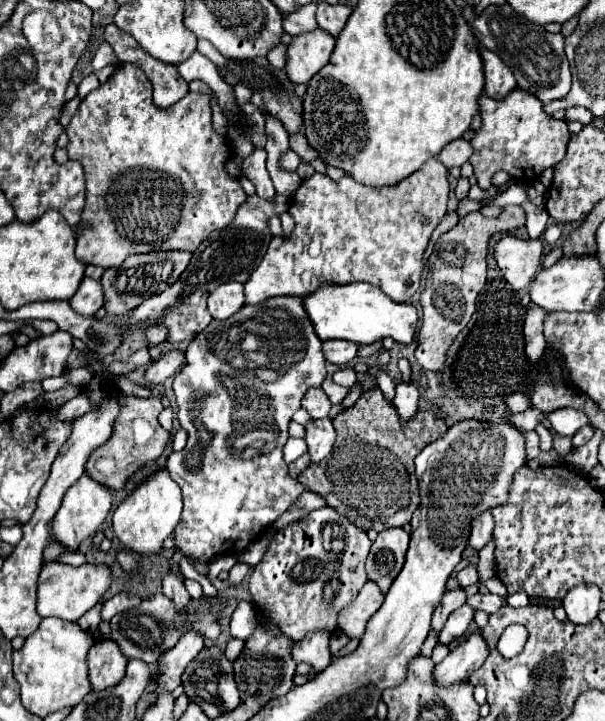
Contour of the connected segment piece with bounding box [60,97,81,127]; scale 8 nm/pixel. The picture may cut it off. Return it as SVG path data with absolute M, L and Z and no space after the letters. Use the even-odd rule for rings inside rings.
M79 97L73 98L71 101L67 102L62 110L62 114L60 117L60 123L63 127L67 127L71 118L77 112L77 109L81 103L81 99Z

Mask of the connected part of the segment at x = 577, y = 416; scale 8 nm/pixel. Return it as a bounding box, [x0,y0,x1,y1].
[545,408,589,436]

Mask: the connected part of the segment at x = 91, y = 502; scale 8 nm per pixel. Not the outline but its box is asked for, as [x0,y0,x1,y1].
[51,474,111,552]

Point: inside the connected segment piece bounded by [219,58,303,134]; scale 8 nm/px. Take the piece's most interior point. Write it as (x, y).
(280, 101)

